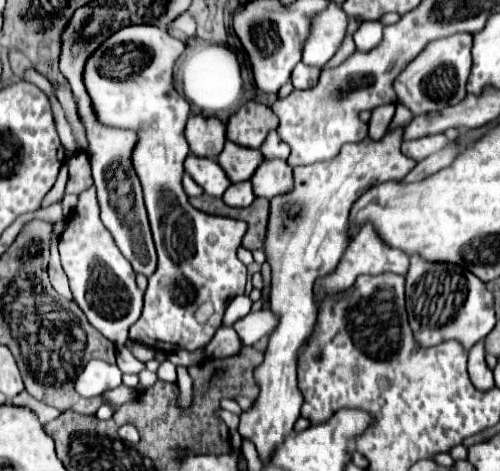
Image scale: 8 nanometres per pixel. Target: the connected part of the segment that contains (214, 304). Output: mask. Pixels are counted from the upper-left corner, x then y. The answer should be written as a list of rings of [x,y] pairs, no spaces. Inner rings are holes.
[[[128,25],[112,33],[88,59],[84,65],[84,87],[90,95],[94,115],[98,123],[108,127],[130,129],[138,135],[132,153],[132,165],[138,173],[138,179],[144,189],[147,215],[150,217],[150,227],[158,251],[158,267],[148,277],[148,287],[144,293],[144,309],[142,317],[130,327],[130,339],[152,349],[170,353],[178,349],[194,351],[198,347],[206,347],[214,337],[216,329],[222,325],[222,315],[236,295],[244,293],[246,285],[246,265],[236,257],[236,249],[242,243],[246,233],[246,223],[238,219],[208,215],[194,209],[188,203],[188,197],[182,189],[184,175],[184,159],[190,153],[188,141],[184,137],[184,127],[190,115],[188,101],[176,93],[172,67],[174,61],[184,51],[184,43],[168,35],[168,31],[158,29],[154,25]],[[206,305],[206,321],[198,319],[198,309]]]

